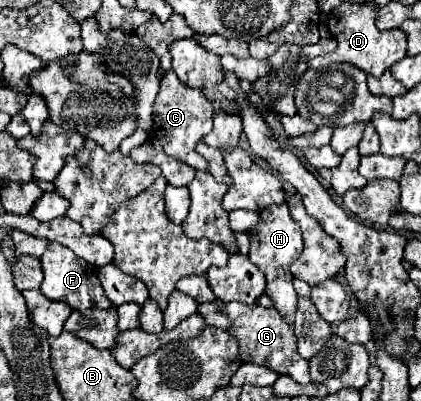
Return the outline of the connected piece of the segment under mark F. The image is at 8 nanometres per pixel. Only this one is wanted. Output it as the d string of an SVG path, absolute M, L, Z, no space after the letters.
M50 241L48 249L40 257L40 263L42 263L42 273L44 273L44 281L40 285L40 291L42 291L44 297L48 297L52 301L64 301L76 311L84 311L84 309L90 309L90 307L108 309L112 305L110 299L106 299L102 285L98 283L98 277L96 277L98 269L94 265L86 263L84 259L80 259L78 255L74 255L64 245Z

